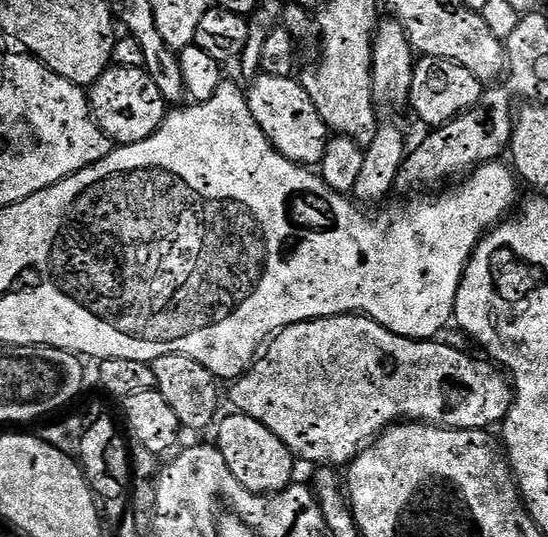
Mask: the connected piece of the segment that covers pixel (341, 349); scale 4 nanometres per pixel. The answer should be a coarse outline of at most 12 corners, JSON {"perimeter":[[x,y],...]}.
{"perimeter":[[361,314],[277,333],[229,385],[299,461],[391,424],[501,425],[493,363]]}

